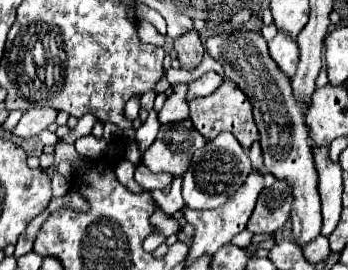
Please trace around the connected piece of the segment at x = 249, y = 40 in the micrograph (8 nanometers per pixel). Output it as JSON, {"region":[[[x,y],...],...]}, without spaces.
{"region":[[[233,31],[233,33],[223,33],[223,35],[217,35],[217,37],[209,37],[205,41],[205,51],[223,65],[225,77],[231,79],[233,83],[237,83],[237,87],[251,101],[255,123],[257,123],[257,129],[259,129],[259,135],[261,135],[259,143],[261,143],[263,157],[265,157],[265,171],[275,175],[277,179],[287,179],[293,185],[293,193],[295,193],[295,205],[293,205],[293,211],[291,211],[293,237],[295,237],[295,243],[299,247],[305,247],[307,243],[311,243],[315,237],[321,235],[321,201],[319,201],[319,193],[317,193],[317,171],[315,171],[313,153],[311,153],[311,139],[309,139],[309,133],[307,133],[303,107],[295,101],[295,97],[291,93],[291,79],[283,77],[283,73],[279,73],[279,67],[271,59],[271,55],[267,51],[267,41],[263,39],[261,33]]]}

